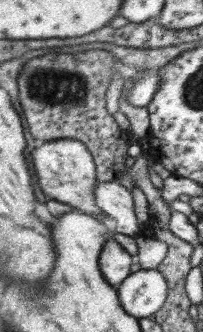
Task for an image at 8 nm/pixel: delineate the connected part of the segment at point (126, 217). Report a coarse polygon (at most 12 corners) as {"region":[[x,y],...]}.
{"region":[[118,181],[96,182],[97,206],[116,232],[138,235],[132,191]]}

